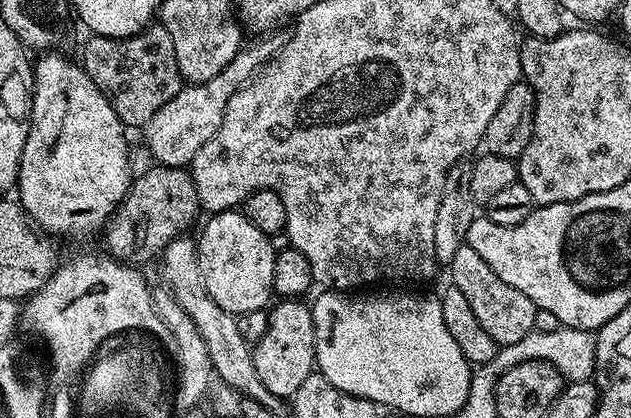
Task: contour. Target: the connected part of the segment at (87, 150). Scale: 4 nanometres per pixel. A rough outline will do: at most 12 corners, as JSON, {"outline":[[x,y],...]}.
{"outline":[[43,52],[16,197],[86,237],[130,189],[127,130],[81,64]]}

